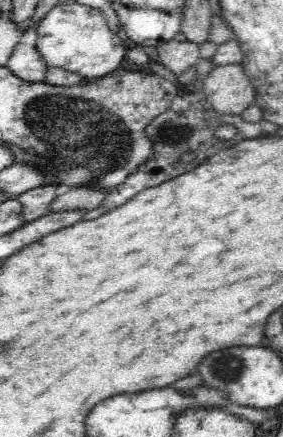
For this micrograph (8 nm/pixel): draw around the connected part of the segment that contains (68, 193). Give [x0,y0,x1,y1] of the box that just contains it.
[49,187,107,212]

